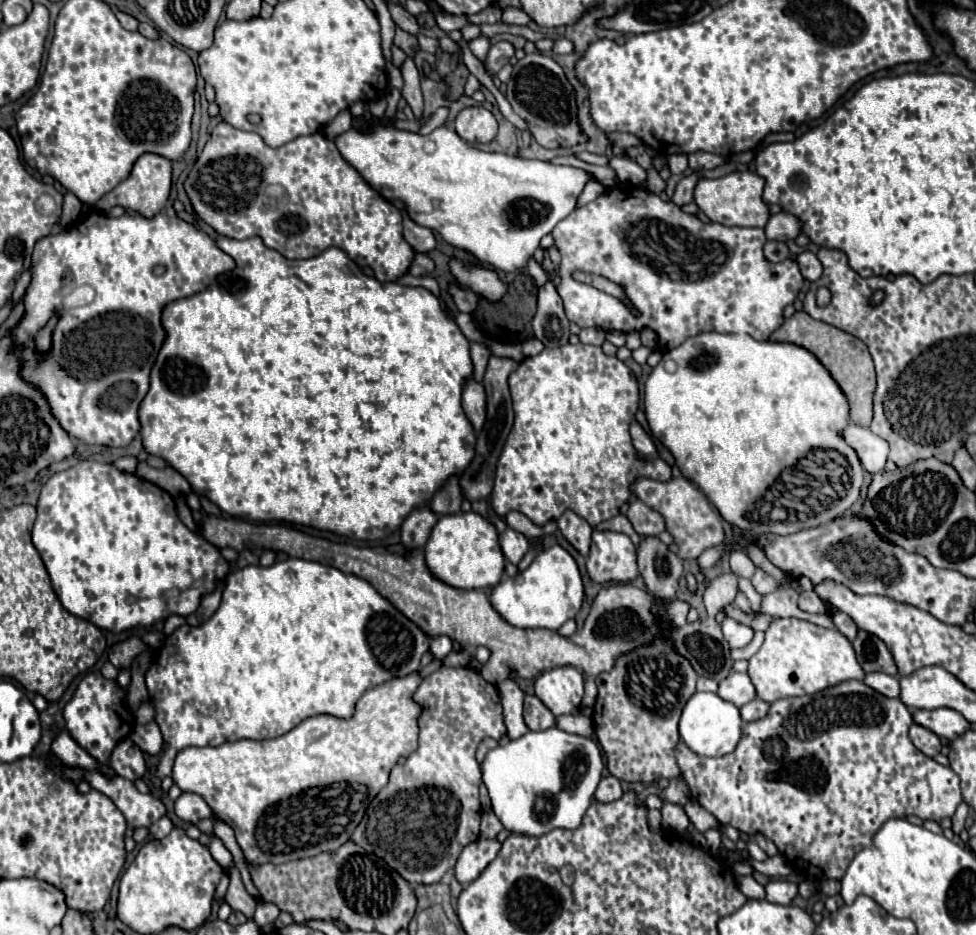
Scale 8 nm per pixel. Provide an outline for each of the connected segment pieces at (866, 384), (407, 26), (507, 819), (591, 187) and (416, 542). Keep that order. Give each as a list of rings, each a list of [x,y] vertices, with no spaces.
[[[797,311],[793,317],[785,319],[785,323],[769,337],[771,341],[789,341],[795,345],[801,345],[809,349],[833,375],[841,391],[847,395],[849,405],[851,405],[851,421],[861,427],[869,427],[873,421],[873,391],[875,391],[875,365],[869,355],[869,349],[861,339],[831,327],[823,321],[813,319],[805,311]]]
[[[389,5],[389,11],[391,11],[393,21],[395,21],[403,31],[407,31],[407,33],[411,33],[411,35],[419,35],[417,19],[415,19],[411,13],[407,13],[401,5]]]
[[[549,727],[545,731],[527,731],[507,745],[491,749],[481,771],[493,811],[505,829],[541,837],[557,827],[577,829],[581,825],[601,781],[603,757],[593,739]]]
[[[592,177],[587,183],[587,187],[585,187],[585,191],[583,191],[583,195],[579,197],[579,205],[587,205],[591,201],[597,199],[599,195],[604,192],[604,187],[602,184],[597,181],[595,177]]]
[[[429,507],[415,509],[401,527],[401,543],[407,551],[419,551],[429,539],[429,533],[437,521],[437,515]]]

